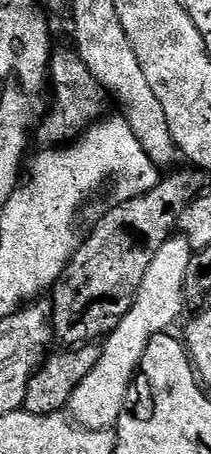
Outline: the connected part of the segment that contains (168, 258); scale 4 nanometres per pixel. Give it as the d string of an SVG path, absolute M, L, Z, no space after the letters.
M170 237L160 248L160 252L152 256L152 264L148 264L148 272L144 272L144 280L132 308L128 308L124 320L120 320L118 327L107 334L101 343L102 355L96 368L92 368L92 372L84 376L80 388L72 392L68 407L69 417L86 430L109 430L117 427L122 405L130 391L130 382L133 381L140 360L148 348L148 340L169 331L170 325L181 316L182 305L187 305L186 273L192 249L190 250L190 242L186 239L189 237L178 237Z

